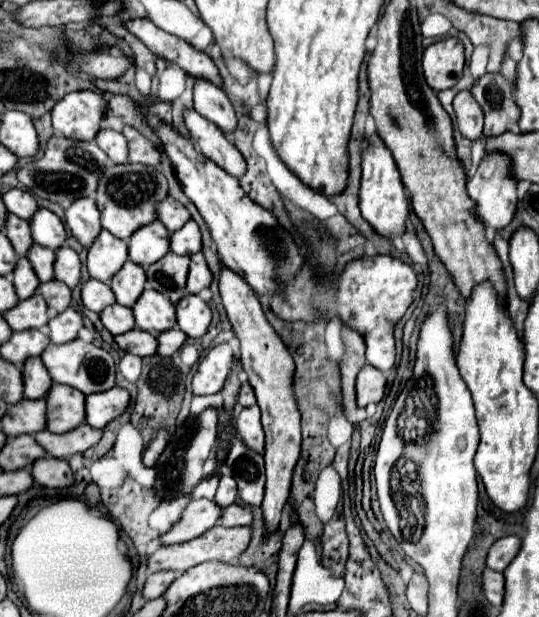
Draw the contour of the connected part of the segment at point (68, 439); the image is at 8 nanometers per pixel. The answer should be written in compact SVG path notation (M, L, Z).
M81 424L75 430L65 434L53 434L53 432L41 430L35 434L35 440L39 442L39 446L45 448L49 456L67 458L95 446L101 440L101 430L95 430L89 424Z

